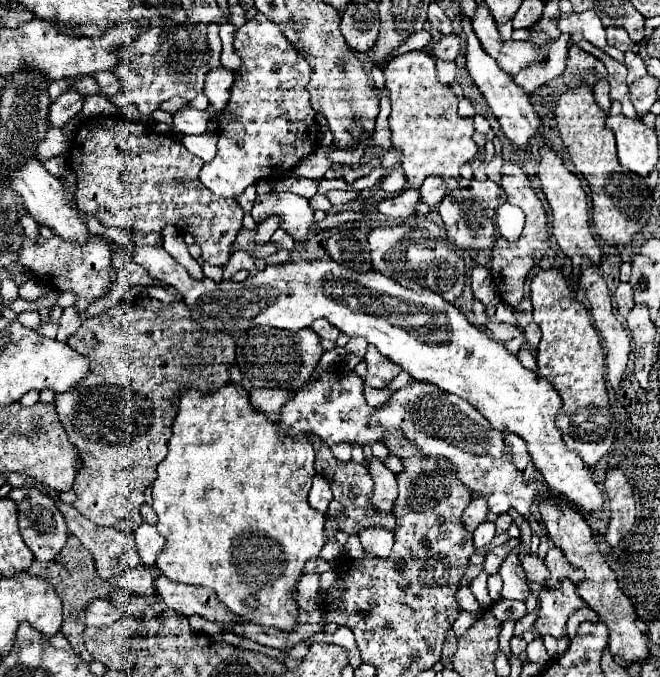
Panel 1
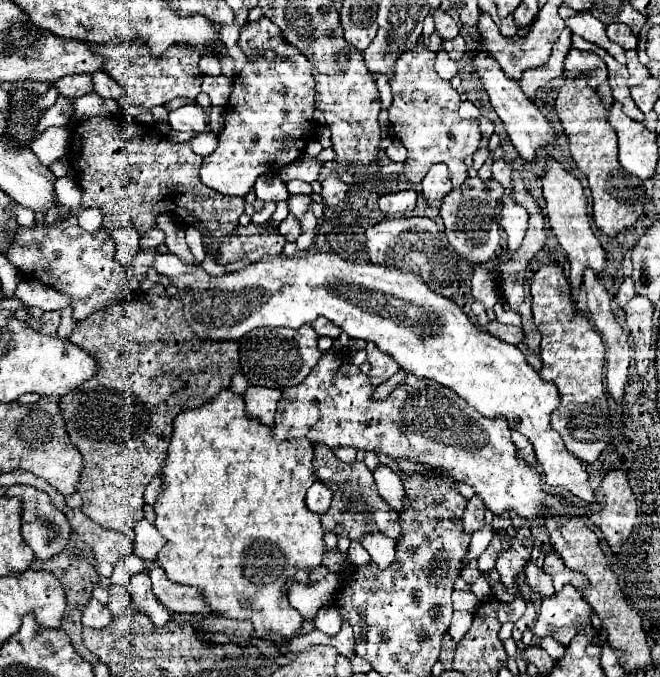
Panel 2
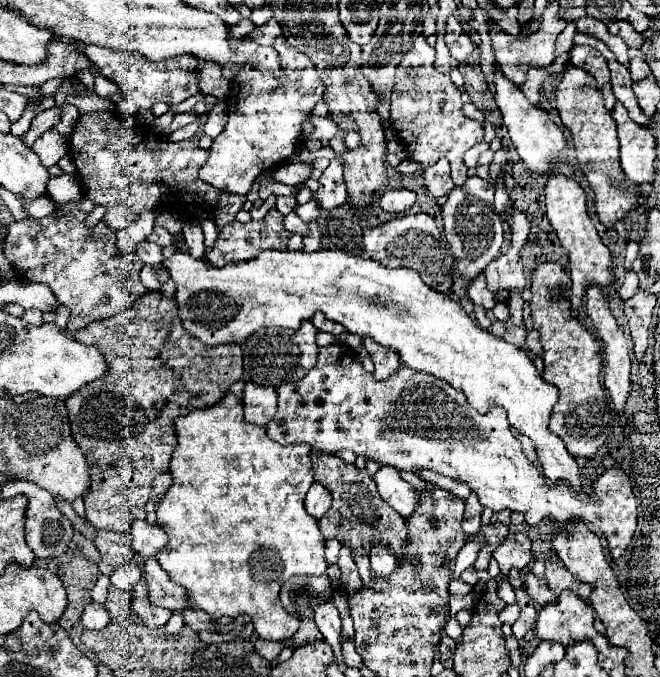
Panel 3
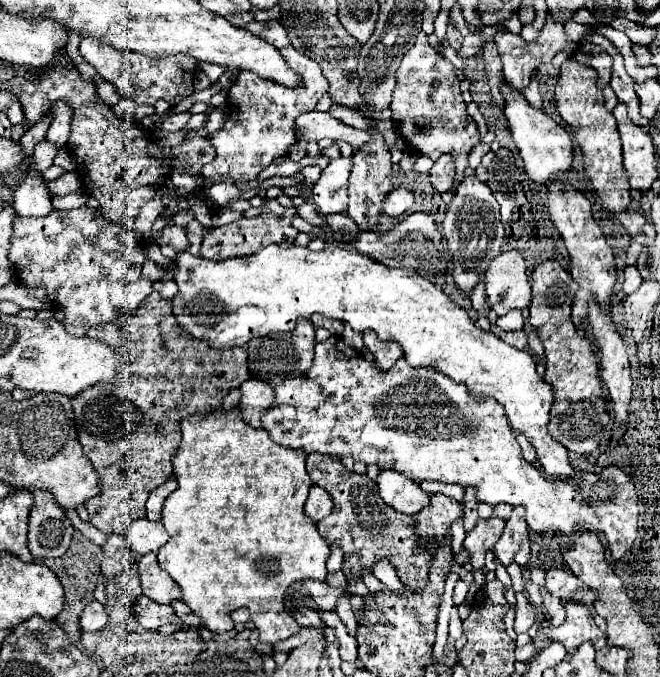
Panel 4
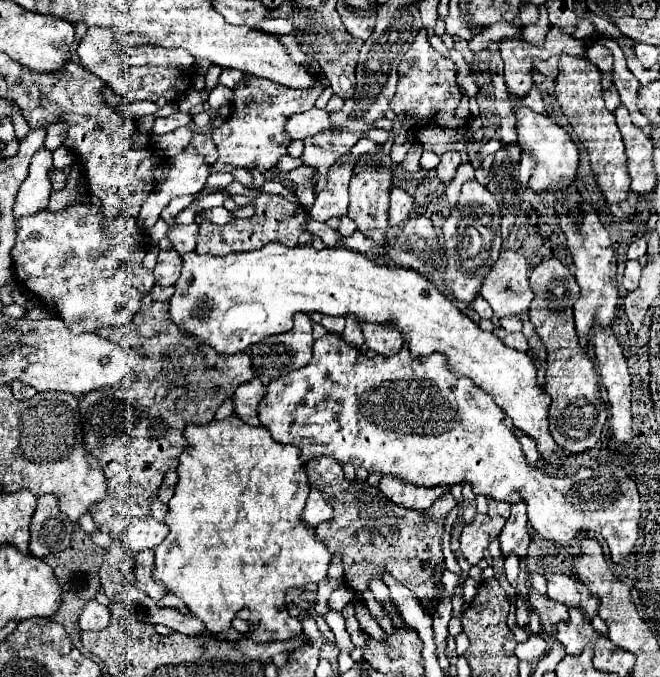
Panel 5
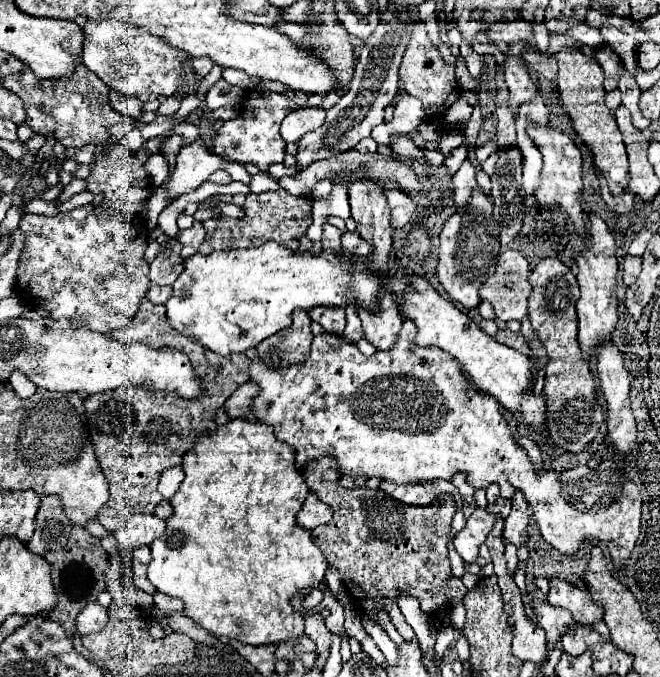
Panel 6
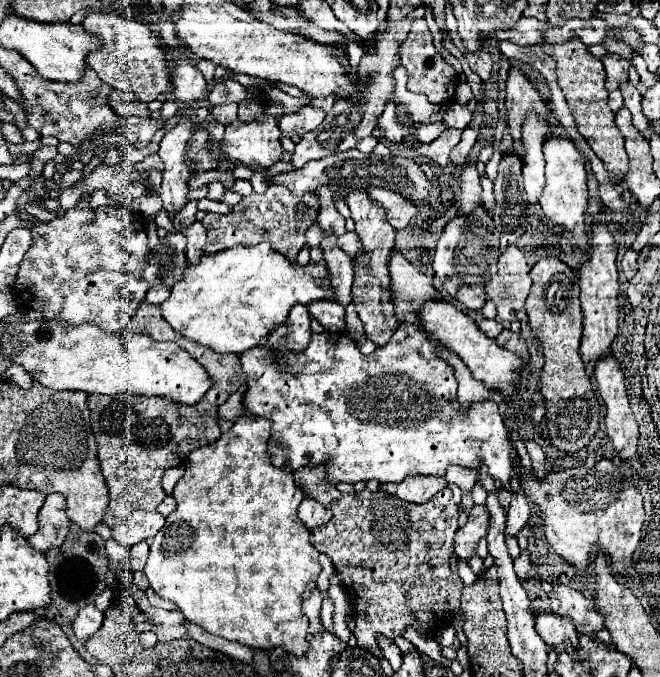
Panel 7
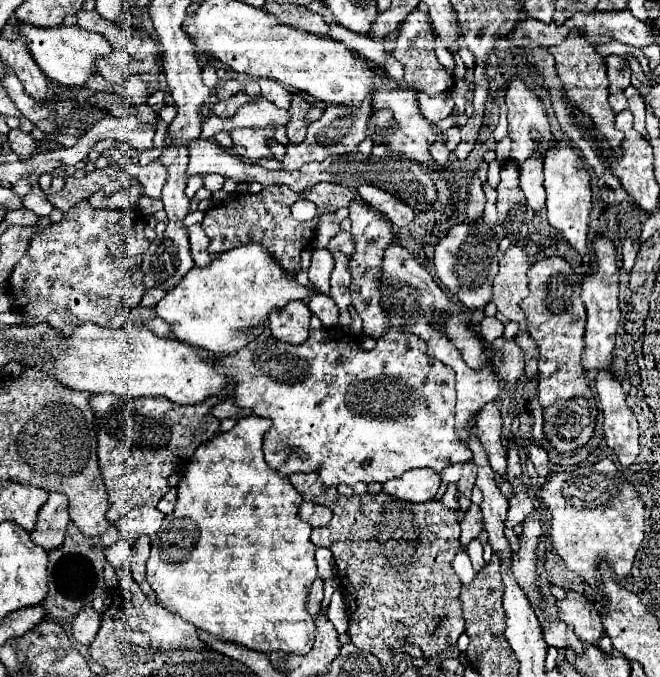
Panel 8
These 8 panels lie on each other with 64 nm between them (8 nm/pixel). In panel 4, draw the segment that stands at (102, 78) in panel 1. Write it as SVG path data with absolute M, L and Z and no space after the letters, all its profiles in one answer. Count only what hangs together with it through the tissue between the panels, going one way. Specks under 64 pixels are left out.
M100 80L98 82L98 88L96 88L96 94L102 98L102 102L106 102L110 108L118 104L118 92L114 90L112 84L108 84L106 80Z

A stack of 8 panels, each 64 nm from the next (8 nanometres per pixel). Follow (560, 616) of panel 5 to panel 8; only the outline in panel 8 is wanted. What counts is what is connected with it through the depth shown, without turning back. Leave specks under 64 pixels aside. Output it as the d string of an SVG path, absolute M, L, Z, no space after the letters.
M558 620L558 622L546 622L542 624L542 634L548 646L554 648L572 648L576 654L582 654L582 642L574 634L572 626Z

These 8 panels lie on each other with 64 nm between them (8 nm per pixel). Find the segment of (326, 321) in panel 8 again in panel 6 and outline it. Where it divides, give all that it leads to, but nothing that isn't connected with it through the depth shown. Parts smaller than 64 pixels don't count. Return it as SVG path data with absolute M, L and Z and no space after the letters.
M310 310L308 316L318 322L326 332L330 334L342 334L344 326L346 326L346 318L344 318L344 310Z

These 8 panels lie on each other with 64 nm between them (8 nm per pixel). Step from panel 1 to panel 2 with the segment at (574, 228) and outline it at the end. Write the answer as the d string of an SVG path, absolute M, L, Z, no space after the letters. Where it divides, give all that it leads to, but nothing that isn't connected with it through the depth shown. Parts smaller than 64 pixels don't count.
M546 156L546 170L542 176L542 190L544 190L544 200L546 200L546 212L548 212L548 220L550 220L550 230L556 234L562 250L566 252L568 260L570 260L570 286L572 286L572 296L578 296L578 288L582 284L582 276L586 268L592 268L596 272L604 270L606 266L606 256L604 250L598 242L598 238L594 236L592 228L590 228L590 218L588 218L588 210L586 210L586 196L584 196L584 188L580 184L580 180L576 176L572 176L570 172L566 172L560 162L552 156Z

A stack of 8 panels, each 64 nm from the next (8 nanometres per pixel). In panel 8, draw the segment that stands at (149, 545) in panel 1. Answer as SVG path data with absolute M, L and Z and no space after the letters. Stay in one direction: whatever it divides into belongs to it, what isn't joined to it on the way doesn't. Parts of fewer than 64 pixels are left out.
M138 506L138 508L132 508L114 526L116 526L118 536L122 540L134 542L142 534L154 534L154 532L158 532L160 526L162 526L162 520L164 520L164 514L160 510L150 508L150 506Z

